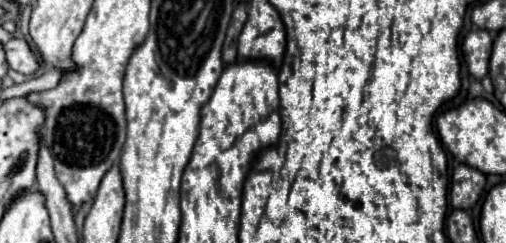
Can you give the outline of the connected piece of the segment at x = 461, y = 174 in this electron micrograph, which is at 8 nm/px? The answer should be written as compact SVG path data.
M458 165L452 173L450 201L454 209L472 209L482 197L486 187L486 175L468 165Z

